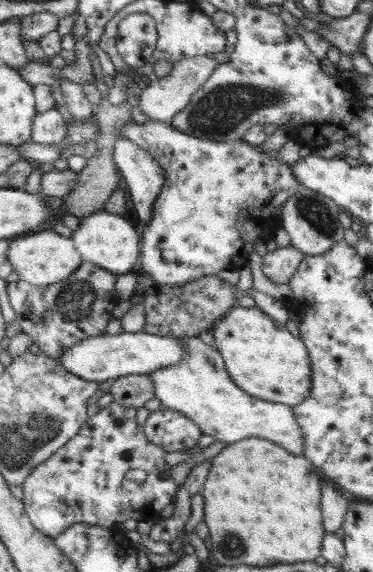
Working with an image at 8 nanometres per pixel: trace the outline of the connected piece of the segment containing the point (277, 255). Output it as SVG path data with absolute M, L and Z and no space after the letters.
M270 246L262 260L262 271L275 283L286 284L294 276L298 264L302 262L305 254L294 246Z

